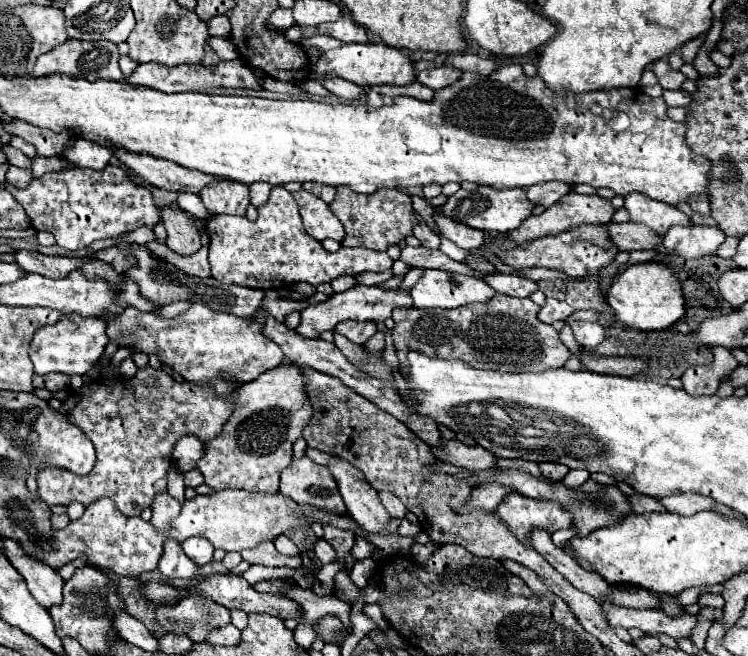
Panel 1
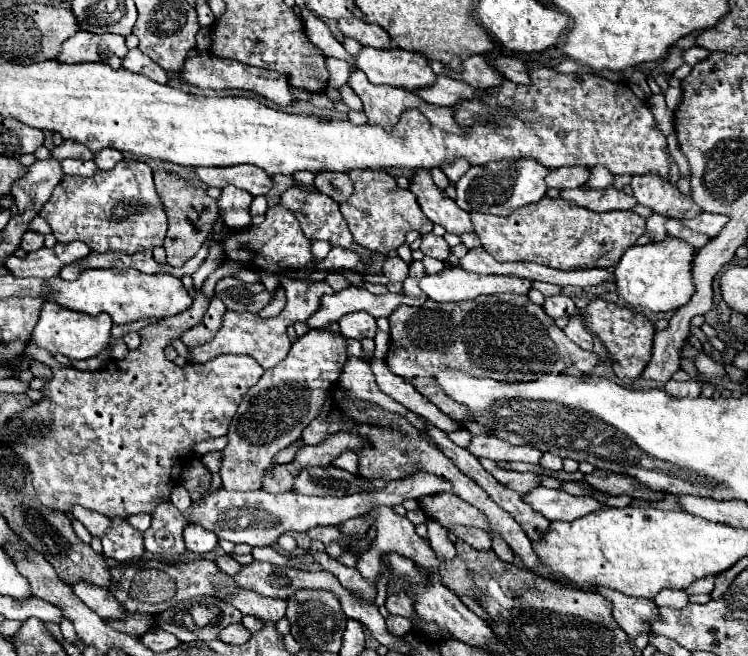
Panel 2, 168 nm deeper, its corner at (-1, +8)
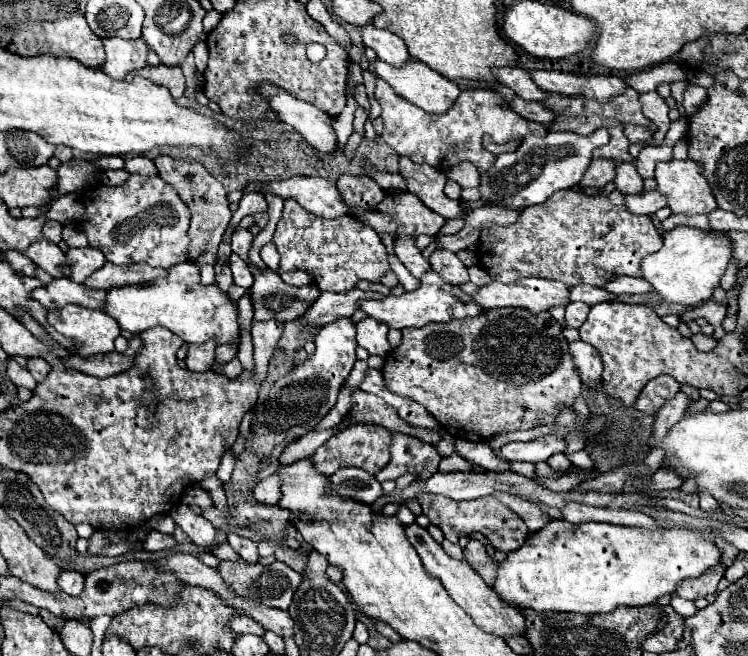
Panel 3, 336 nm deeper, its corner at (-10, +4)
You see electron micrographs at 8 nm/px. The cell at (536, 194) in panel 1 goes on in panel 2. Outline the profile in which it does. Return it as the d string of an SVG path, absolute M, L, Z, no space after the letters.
M557 168L551 170L545 178L547 188L557 188L557 190L565 190L565 188L579 188L587 182L589 178L589 168Z

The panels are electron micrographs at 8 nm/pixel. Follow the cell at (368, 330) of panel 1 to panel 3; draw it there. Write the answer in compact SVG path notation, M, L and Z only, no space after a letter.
M366 318L362 322L356 324L356 330L358 330L358 344L362 348L366 348L370 354L376 354L376 356L382 356L386 358L388 352L390 352L390 344L388 344L388 326L382 324L380 320L374 320L374 318Z

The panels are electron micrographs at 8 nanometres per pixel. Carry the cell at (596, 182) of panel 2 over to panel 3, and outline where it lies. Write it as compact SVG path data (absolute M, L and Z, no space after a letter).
M626 162L626 164L618 164L616 166L616 178L614 184L620 192L624 194L640 194L642 192L642 182L644 178L636 172L636 166Z

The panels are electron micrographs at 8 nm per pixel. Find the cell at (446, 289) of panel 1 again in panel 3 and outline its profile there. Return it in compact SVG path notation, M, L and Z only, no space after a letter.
M526 278L518 284L498 284L490 282L478 290L474 300L490 310L490 308L526 308L530 314L548 312L554 306L570 304L570 286L556 280L544 278Z

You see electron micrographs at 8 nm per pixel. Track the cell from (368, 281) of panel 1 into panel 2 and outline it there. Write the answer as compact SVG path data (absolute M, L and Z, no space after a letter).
M399 256L395 258L387 258L385 266L383 266L383 274L391 280L391 282L403 282L405 276L409 272L409 264L405 264Z

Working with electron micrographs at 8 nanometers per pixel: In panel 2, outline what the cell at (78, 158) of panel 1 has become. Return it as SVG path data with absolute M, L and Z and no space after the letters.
M103 148L101 152L95 154L93 160L95 160L97 168L101 168L101 170L109 170L109 168L113 168L121 158L123 158L121 152L117 152L117 150L113 150L113 148Z

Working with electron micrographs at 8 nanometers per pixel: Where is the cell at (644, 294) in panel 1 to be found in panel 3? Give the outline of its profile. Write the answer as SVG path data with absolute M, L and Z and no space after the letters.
M676 226L674 230L664 232L662 248L642 260L642 272L666 302L692 306L690 302L702 304L712 298L712 292L724 276L730 260L732 246L724 232L706 232L694 226Z

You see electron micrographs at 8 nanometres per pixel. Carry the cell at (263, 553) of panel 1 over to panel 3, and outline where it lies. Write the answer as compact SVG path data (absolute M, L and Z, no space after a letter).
M224 542L224 544L218 544L216 546L216 550L212 550L212 554L216 556L216 558L220 558L220 560L240 560L240 556L230 548L230 544L228 542Z

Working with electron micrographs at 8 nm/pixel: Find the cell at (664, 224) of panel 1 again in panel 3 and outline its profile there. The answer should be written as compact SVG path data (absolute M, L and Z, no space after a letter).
M670 160L656 166L658 192L666 194L672 212L706 214L716 210L716 200L710 192L708 180L702 174L702 166L692 160Z

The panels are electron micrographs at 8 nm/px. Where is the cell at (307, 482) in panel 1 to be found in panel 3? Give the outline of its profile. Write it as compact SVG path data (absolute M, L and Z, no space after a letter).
M342 468L336 474L332 474L330 480L340 496L352 498L364 504L372 504L384 494L380 482L360 468Z

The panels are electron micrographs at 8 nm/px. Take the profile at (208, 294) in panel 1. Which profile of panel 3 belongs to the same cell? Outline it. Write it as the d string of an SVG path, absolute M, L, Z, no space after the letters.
M256 270L256 282L252 286L252 304L254 304L254 316L256 320L278 320L282 324L298 320L322 294L322 290L316 284L310 286L290 286L286 284L278 272L274 270Z

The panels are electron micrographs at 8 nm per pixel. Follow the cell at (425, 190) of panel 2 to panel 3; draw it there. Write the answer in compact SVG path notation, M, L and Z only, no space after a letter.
M400 158L400 174L406 180L406 186L412 194L416 194L430 210L438 212L446 220L460 216L460 202L450 200L444 194L446 174L438 172L438 168L426 164L414 164L410 158Z

